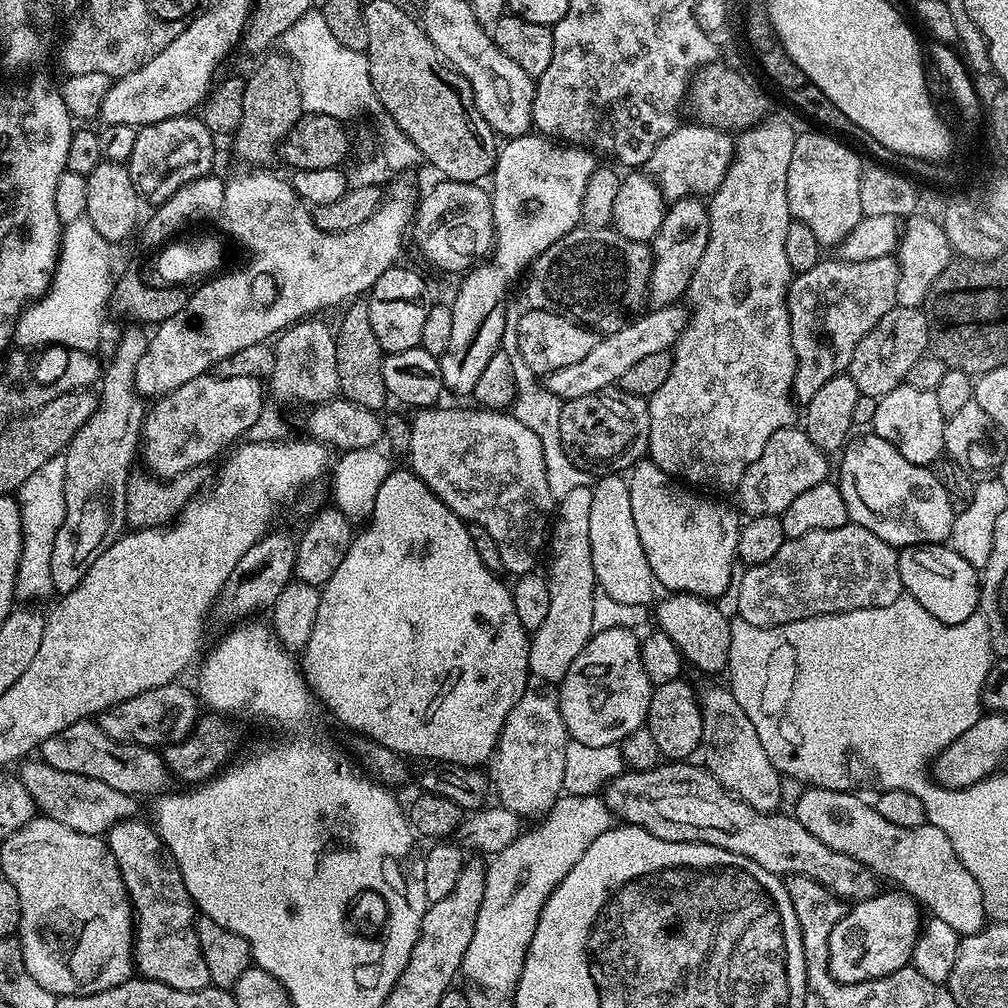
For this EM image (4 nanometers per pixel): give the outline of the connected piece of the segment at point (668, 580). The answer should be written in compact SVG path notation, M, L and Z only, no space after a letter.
M651 458L639 460L632 465L627 477L630 492L630 505L633 511L635 529L638 530L642 550L655 576L655 583L669 593L689 592L691 596L718 598L730 586L732 569L737 563L736 547L742 523L736 517L737 509L716 500L707 500L699 491L677 482L667 476Z

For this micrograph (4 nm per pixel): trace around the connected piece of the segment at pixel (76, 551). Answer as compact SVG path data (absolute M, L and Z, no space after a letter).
M128 328L120 336L116 344L116 353L112 361L107 361L98 384L98 403L96 413L85 422L74 434L74 438L64 449L64 493L66 494L66 514L58 534L54 538L54 546L50 554L50 578L52 592L63 594L73 592L82 582L82 578L90 570L92 561L107 550L115 540L119 540L126 528L126 490L130 479L128 467L132 459L137 459L138 443L142 438L146 404L136 391L136 367L144 351L148 349L149 337L143 336L136 328Z

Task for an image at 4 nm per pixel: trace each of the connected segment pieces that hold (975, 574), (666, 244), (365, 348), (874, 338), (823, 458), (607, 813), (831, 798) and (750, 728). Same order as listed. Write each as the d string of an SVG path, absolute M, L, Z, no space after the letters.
M909 544L897 551L898 574L907 595L912 596L938 622L966 622L980 607L981 573L966 558L944 544Z
M687 196L681 200L671 201L664 213L662 226L657 230L656 237L650 242L652 250L652 273L648 279L648 300L652 308L666 308L677 303L676 300L685 295L690 286L690 278L702 258L702 250L706 248L708 235L710 234L710 222L708 221L708 204L703 199L695 196Z
M357 298L343 309L344 317L340 325L335 325L336 357L338 358L339 395L350 403L364 407L368 411L379 413L390 397L384 385L382 366L386 353L378 346L378 338L374 338L374 326L370 326L370 310L363 299Z
M891 308L858 342L846 375L858 386L862 396L882 397L904 383L910 366L928 352L928 319L920 308Z
M789 426L779 428L766 442L766 450L758 454L758 458L742 474L738 485L740 492L739 507L748 511L749 517L753 516L778 516L798 498L798 494L803 494L805 490L810 490L810 486L818 486L822 481L829 479L828 473L829 457L818 450L803 427Z
M562 794L545 813L540 823L542 823L540 826L535 825L532 828L533 836L524 832L512 844L493 855L486 864L484 873L486 888L483 891L478 918L475 919L474 936L467 946L461 964L463 975L466 974L468 979L476 983L473 985L485 992L508 994L515 989L516 983L520 981L528 946L538 926L540 910L548 900L548 895L562 882L562 878L566 878L566 874L570 874L574 862L578 862L578 858L582 858L586 850L590 850L590 842L594 842L594 838L598 838L599 834L605 833L614 826L614 817L603 797L599 795Z
M805 787L805 792L796 800L794 815L796 821L818 842L823 842L825 846L830 846L830 850L838 850L842 854L850 854L850 858L858 858L867 868L871 868L877 877L893 880L893 885L899 886L907 892L913 900L919 902L925 909L932 911L931 915L937 920L946 922L946 926L953 928L961 937L974 934L978 929L985 927L986 915L982 894L978 890L978 882L974 882L974 874L966 870L954 852L954 846L950 846L950 838L942 834L932 824L919 822L913 828L903 828L900 824L895 824L892 820L887 820L876 808L871 808L864 800L859 800L859 795L852 792L840 792L829 788Z
M727 687L708 688L701 691L698 696L700 702L700 713L702 714L702 738L700 746L702 749L703 767L708 769L710 774L722 785L726 791L746 802L754 810L759 812L775 813L780 804L780 783L782 777L770 762L766 750L762 750L762 742L758 742L758 730L754 730L754 722L746 718L746 710L738 706L734 694Z

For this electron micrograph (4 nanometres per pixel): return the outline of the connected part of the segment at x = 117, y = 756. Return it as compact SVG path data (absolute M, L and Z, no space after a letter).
M88 718L66 726L66 730L58 730L58 734L50 734L50 738L46 738L46 742L40 744L38 756L44 763L54 766L54 770L66 770L66 774L82 774L86 778L98 778L98 782L106 782L106 786L111 786L113 790L118 790L127 796L159 798L173 787L171 784L174 784L172 773L164 765L163 755L155 747L146 744L118 742L107 736L100 729L99 723Z

